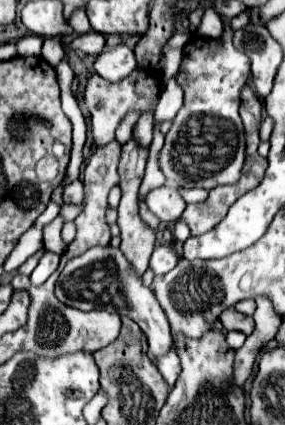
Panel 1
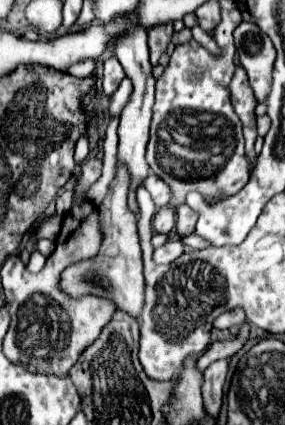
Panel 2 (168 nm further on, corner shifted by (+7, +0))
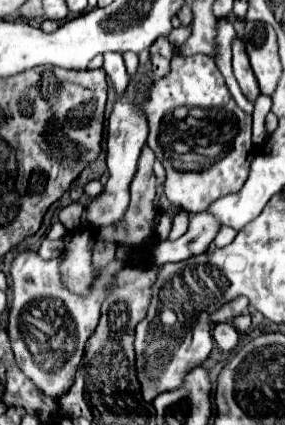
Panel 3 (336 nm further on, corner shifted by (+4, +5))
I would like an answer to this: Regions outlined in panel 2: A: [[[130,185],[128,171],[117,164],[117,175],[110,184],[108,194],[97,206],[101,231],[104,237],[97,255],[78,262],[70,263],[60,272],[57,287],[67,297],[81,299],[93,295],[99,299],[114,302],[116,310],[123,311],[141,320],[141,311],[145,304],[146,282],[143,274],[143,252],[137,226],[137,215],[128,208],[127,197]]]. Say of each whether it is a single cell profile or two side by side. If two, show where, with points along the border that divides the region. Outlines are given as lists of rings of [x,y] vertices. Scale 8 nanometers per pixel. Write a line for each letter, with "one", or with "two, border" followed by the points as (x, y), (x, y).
A: one

